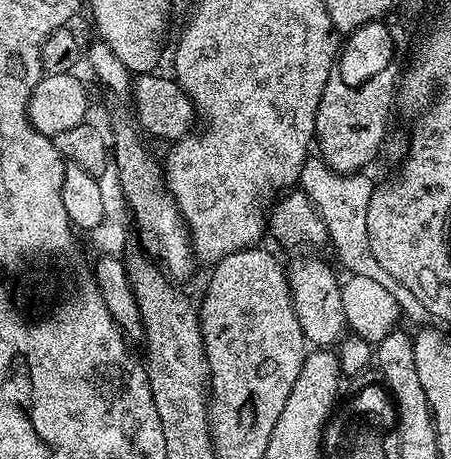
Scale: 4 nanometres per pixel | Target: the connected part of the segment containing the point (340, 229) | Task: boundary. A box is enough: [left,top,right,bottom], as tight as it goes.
[298,156,433,329]

